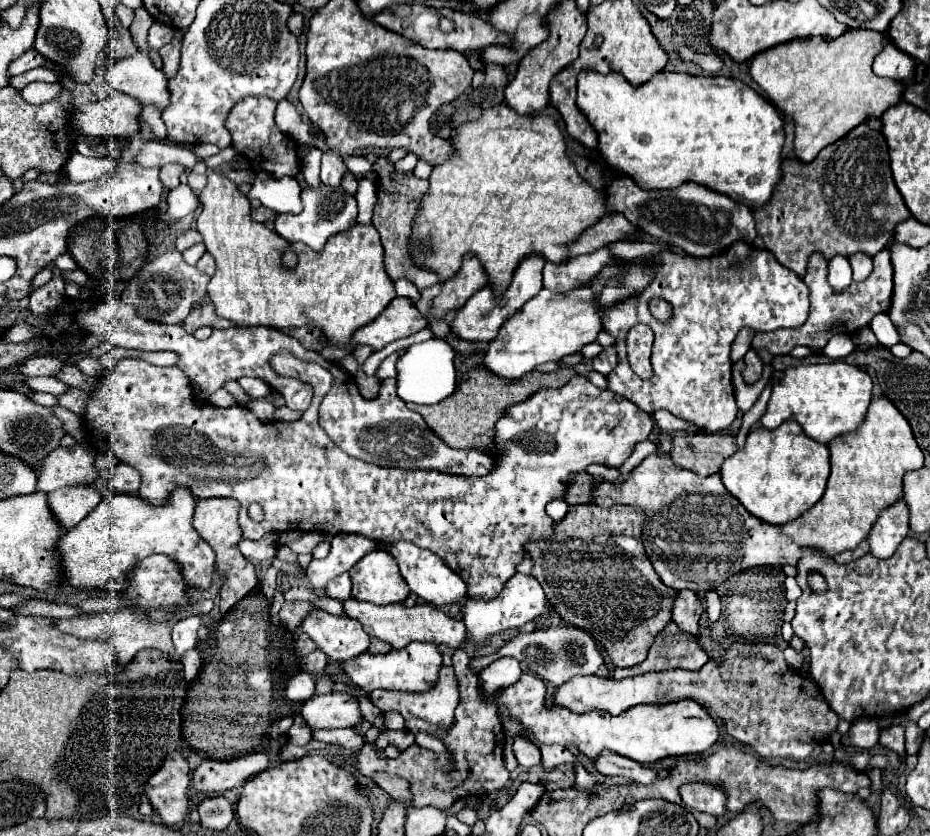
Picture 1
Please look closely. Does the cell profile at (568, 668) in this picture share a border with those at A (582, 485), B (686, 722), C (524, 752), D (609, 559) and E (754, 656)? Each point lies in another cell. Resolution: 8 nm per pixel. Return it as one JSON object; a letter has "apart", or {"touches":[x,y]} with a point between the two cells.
{"A":"apart","B":{"touches":[538,677]},"C":"apart","D":{"touches":[588,632]},"E":{"touches":[574,677]}}

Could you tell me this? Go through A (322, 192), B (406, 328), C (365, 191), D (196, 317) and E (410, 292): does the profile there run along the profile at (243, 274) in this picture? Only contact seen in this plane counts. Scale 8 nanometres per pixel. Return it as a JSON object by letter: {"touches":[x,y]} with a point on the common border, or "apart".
{"A":{"touches":[307,244]},"B":{"touches":[373,320]},"C":{"touches":[363,223]},"D":{"touches":[218,315]},"E":{"touches":[394,288]}}

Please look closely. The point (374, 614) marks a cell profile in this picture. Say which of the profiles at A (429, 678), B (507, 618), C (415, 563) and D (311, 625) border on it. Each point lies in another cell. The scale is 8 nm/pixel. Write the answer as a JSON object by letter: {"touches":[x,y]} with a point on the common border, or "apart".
{"A":{"touches":[415,641]},"B":{"touches":[465,629]},"C":{"touches":[433,604]},"D":{"touches":[359,623]}}

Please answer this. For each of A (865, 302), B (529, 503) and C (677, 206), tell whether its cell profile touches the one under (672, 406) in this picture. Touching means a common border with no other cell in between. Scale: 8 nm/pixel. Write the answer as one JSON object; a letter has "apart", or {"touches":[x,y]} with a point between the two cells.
{"A":{"touches":[798,325]},"B":{"touches":[629,401]},"C":{"touches":[718,254]}}

